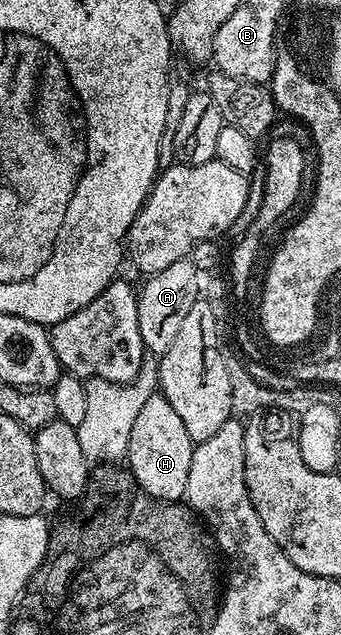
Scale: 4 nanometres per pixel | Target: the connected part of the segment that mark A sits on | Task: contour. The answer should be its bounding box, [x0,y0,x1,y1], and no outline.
[137,259,200,355]

